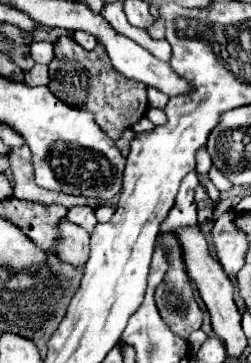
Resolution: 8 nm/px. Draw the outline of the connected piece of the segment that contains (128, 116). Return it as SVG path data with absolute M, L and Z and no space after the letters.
M58 37L54 41L54 59L50 63L50 91L70 107L90 111L96 117L96 123L112 137L114 141L122 135L126 127L144 117L148 109L146 85L122 77L112 69L104 47L86 51L72 37Z

